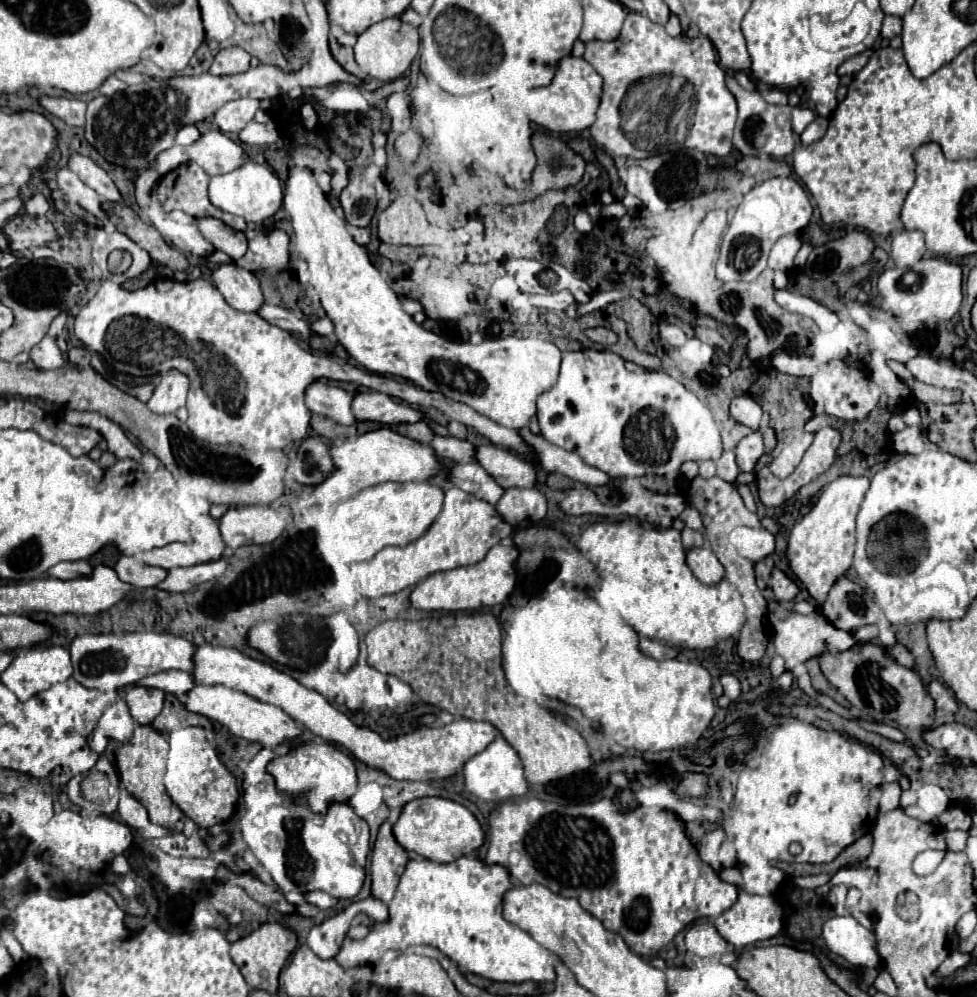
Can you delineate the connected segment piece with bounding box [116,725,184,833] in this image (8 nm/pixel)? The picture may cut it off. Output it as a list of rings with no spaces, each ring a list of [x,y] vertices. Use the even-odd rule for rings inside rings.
[[[136,725],[132,741],[116,751],[116,767],[120,771],[122,785],[130,791],[134,799],[138,799],[146,807],[150,821],[166,827],[170,833],[180,833],[184,827],[184,813],[172,803],[172,799],[164,789],[166,755],[168,755],[168,743],[164,741],[164,737],[156,733],[150,725]]]

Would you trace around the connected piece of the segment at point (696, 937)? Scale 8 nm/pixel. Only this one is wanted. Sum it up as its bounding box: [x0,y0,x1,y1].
[686,923,730,957]

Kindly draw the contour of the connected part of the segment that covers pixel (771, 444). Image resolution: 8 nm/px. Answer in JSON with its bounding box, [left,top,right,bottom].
[760,425,777,453]

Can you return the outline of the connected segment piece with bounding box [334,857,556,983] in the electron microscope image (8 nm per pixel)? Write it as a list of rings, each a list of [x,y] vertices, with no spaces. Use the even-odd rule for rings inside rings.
[[[460,857],[452,863],[412,859],[388,905],[388,921],[374,923],[370,933],[360,941],[346,937],[334,959],[342,967],[362,967],[374,963],[388,949],[402,951],[412,945],[430,945],[438,947],[460,969],[490,981],[554,981],[556,957],[526,931],[502,917],[502,895],[510,887],[510,875],[504,867],[484,865],[476,857]]]

